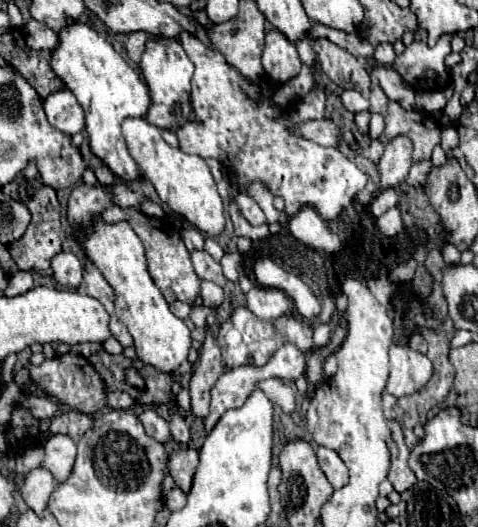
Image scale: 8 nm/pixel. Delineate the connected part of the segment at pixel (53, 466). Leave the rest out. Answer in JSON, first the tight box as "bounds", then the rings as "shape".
{"bounds":[43,434,77,484],"shape":[[[53,434],[45,442],[43,468],[47,468],[55,476],[57,484],[61,484],[63,480],[67,480],[67,476],[71,476],[75,456],[77,456],[77,444],[69,436]]]}

